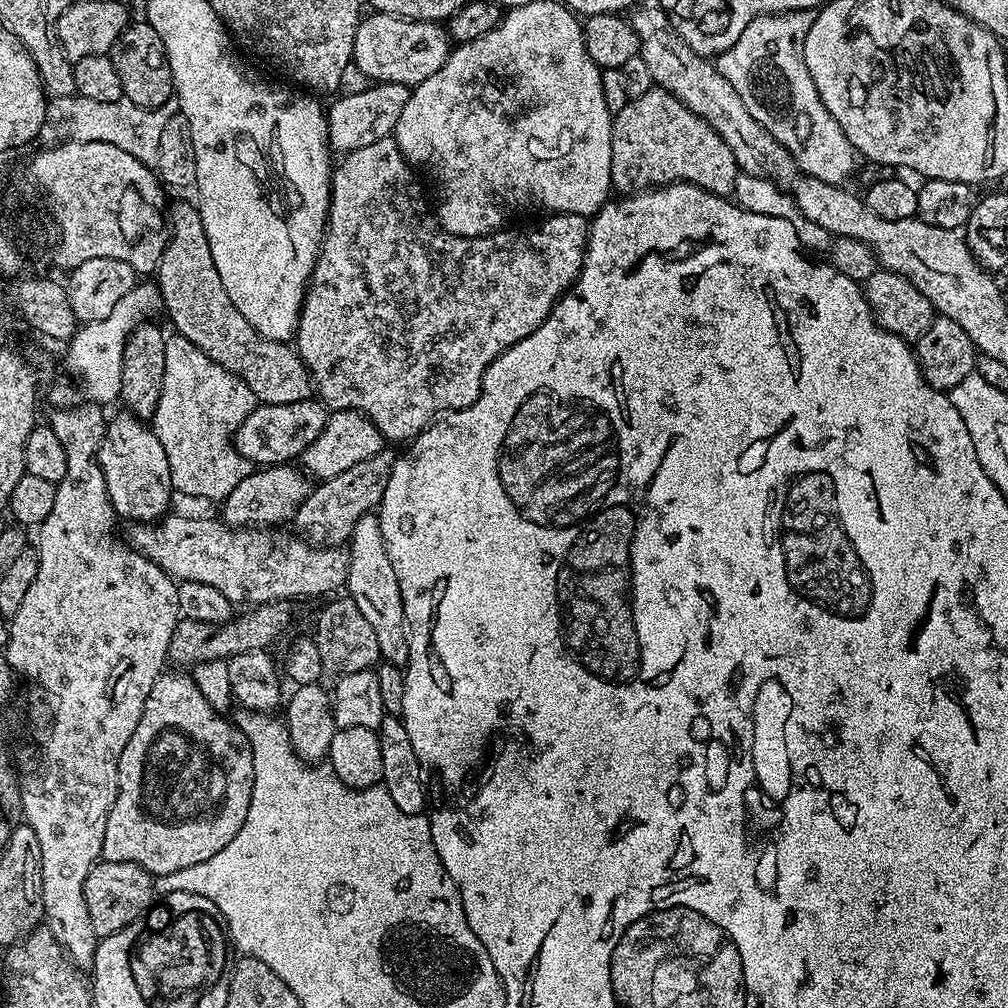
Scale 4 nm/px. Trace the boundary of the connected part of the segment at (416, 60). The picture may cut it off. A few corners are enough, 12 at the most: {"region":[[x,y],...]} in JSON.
{"region":[[373,11],[352,64],[382,84],[421,84],[448,60],[443,23]]}

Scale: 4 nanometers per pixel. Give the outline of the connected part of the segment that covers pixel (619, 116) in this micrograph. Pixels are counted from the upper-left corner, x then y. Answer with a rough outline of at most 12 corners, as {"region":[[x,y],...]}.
{"region":[[665,88],[612,117],[617,193],[731,197],[730,146]]}

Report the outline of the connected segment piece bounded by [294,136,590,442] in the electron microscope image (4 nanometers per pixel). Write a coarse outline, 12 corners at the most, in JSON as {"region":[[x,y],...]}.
{"region":[[392,136],[332,169],[294,347],[411,442],[576,283],[589,221],[445,232]]}

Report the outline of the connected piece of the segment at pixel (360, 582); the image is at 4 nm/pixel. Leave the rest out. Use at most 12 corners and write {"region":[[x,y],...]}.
{"region":[[380,517],[346,544],[346,592],[389,664],[408,663],[408,627]]}

